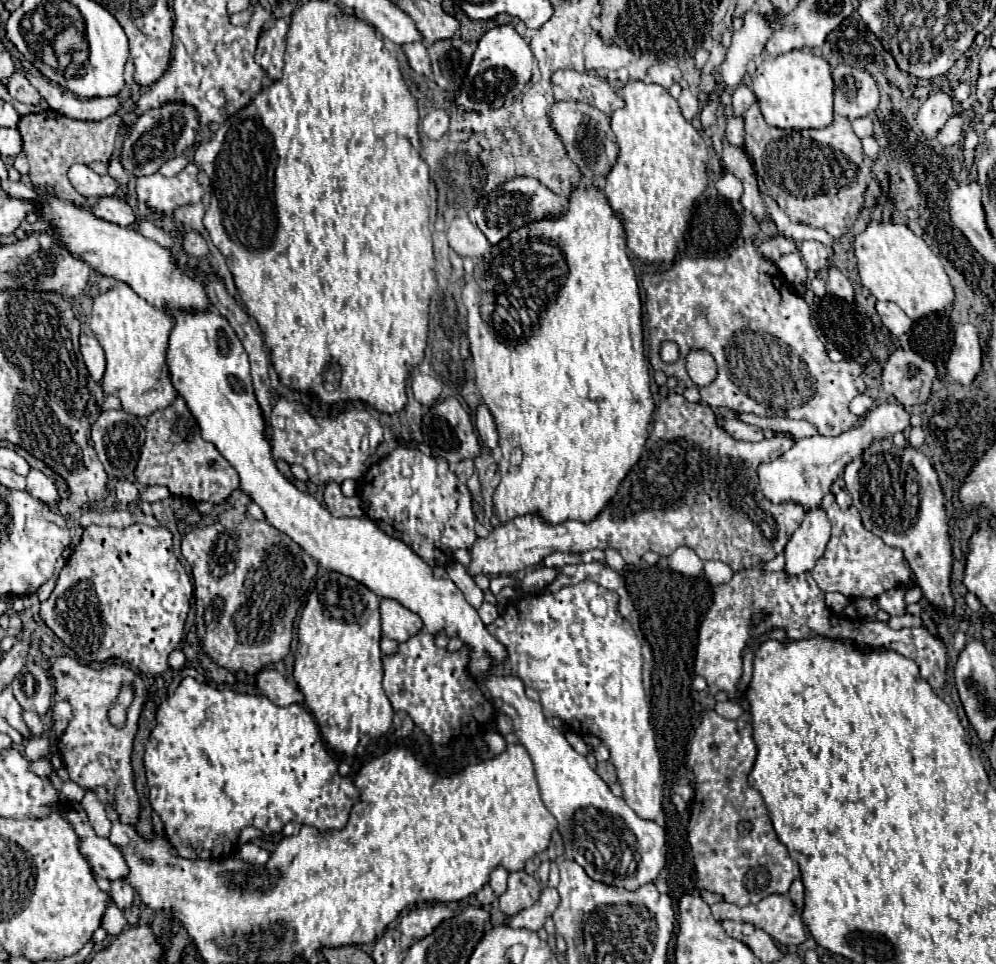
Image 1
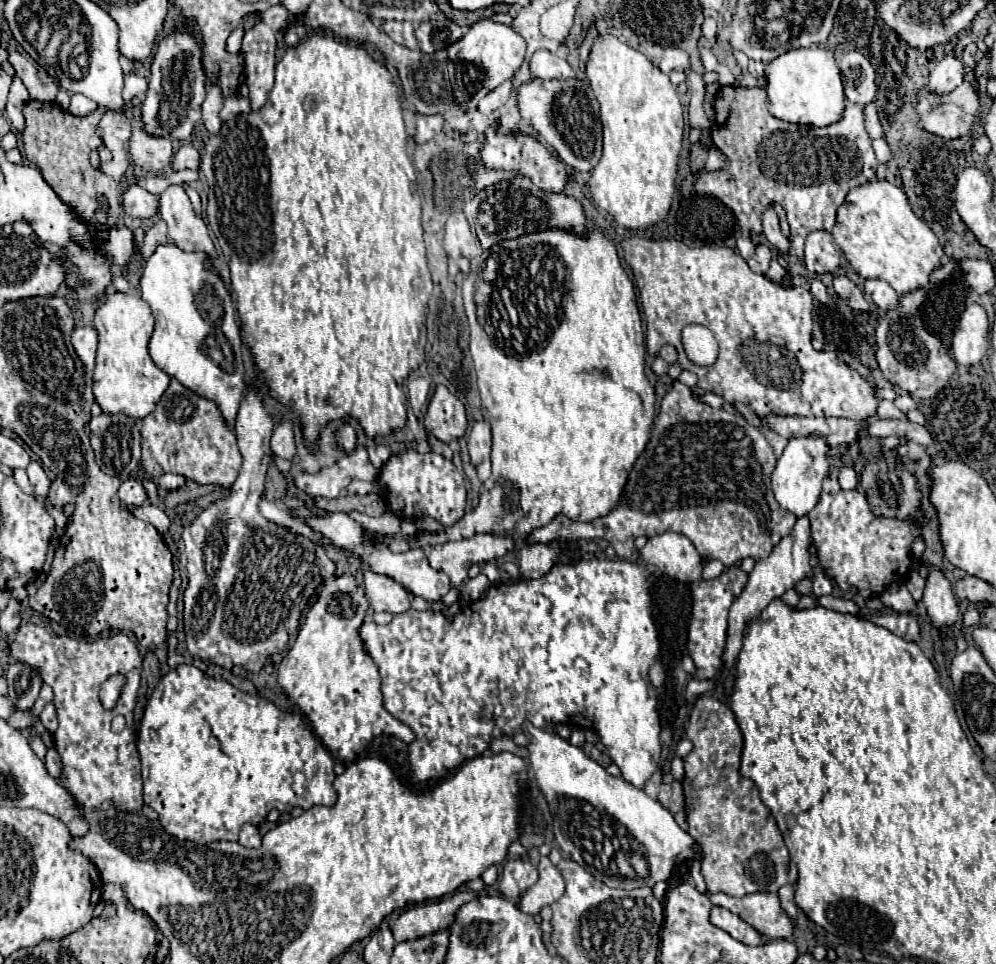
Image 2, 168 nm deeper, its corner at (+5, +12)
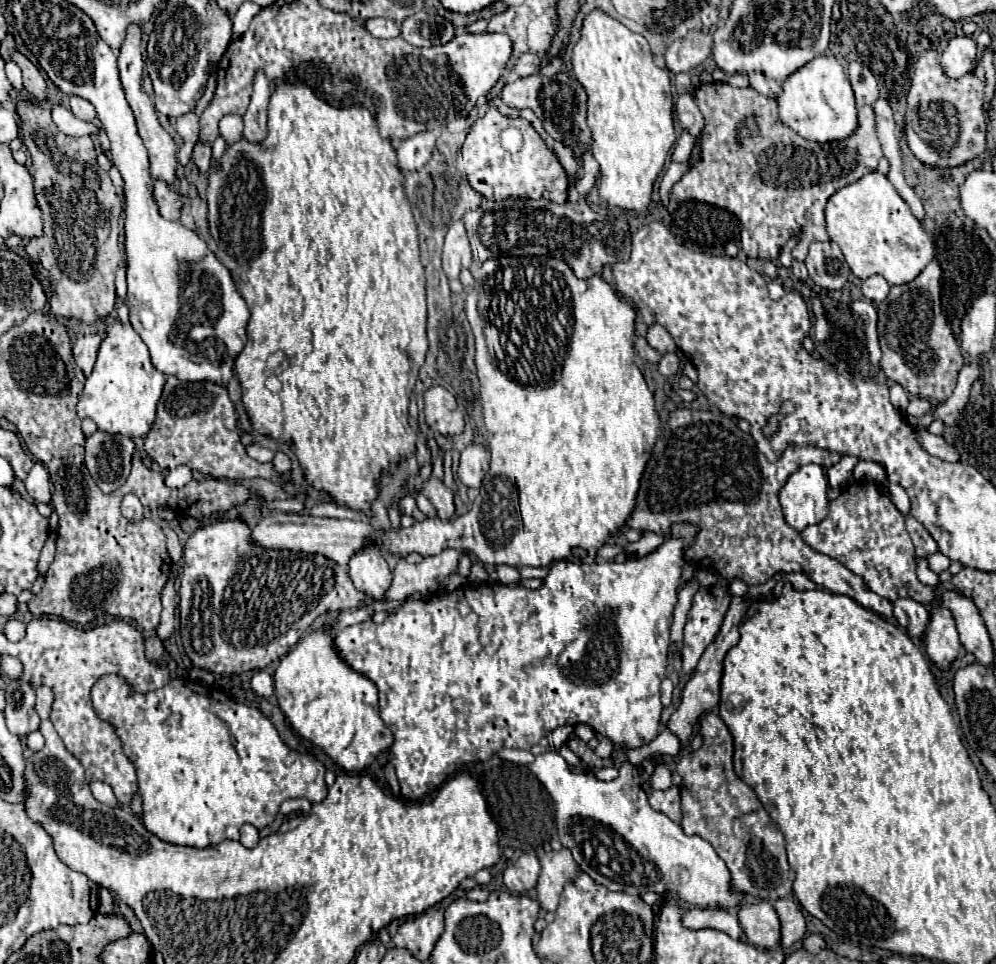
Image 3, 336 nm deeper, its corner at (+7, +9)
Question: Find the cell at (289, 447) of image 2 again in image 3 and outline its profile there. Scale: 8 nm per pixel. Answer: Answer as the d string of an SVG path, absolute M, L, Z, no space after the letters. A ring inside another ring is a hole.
M275 452L275 458L271 460L271 464L273 464L277 474L285 474L291 470L291 462L289 462L287 454L283 454L283 452Z

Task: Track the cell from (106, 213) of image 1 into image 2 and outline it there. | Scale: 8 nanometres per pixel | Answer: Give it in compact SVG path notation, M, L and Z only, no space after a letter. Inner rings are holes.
M131 185L121 195L121 207L127 217L149 219L157 213L157 197L139 185Z

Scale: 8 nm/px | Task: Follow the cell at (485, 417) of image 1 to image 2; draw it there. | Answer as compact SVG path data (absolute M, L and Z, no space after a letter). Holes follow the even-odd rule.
M487 419L475 421L467 447L469 447L469 455L471 455L473 465L479 465L483 459L489 457L489 453L491 453L491 427L489 427Z

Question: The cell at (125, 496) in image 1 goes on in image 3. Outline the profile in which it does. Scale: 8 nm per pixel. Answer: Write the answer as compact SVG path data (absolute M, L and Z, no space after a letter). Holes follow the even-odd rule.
M127 494L127 496L123 498L121 512L123 512L123 516L125 516L129 522L139 522L139 520L143 520L143 506L141 506L139 498L133 496L133 494Z

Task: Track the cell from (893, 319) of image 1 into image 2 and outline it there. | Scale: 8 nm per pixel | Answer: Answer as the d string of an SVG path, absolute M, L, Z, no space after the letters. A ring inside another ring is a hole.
M867 279L865 291L871 291L871 301L881 311L891 311L899 307L899 295L893 291L893 287L887 281L881 279Z

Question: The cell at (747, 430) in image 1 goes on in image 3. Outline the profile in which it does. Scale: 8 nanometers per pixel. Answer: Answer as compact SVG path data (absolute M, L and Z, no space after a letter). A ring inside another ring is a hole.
M925 428L917 430L917 436L919 436L921 446L923 446L931 456L937 456L937 458L941 458L941 460L945 460L945 462L959 462L959 458L961 458L959 452L957 452L949 442L945 442L943 436L935 436L935 434L927 432Z

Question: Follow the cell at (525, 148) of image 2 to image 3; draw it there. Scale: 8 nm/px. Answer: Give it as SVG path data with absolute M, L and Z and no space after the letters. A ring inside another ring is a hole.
M489 106L483 118L479 118L457 152L455 162L461 180L469 182L469 186L489 200L505 200L505 198L529 198L529 200L549 200L555 204L563 204L567 200L569 176L561 166L559 158L549 150L545 140L535 132L535 128L525 118L507 118L495 106ZM515 126L523 134L523 146L519 152L511 154L503 150L499 134L503 128Z

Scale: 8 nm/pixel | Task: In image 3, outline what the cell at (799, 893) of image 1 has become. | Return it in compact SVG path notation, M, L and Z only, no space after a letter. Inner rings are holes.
M779 898L775 902L775 912L781 920L781 946L789 948L791 944L803 940L805 936L805 916L795 898Z

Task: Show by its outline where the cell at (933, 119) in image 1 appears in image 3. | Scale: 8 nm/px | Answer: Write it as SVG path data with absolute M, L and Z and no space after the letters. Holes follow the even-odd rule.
M953 36L941 54L941 64L951 78L959 78L975 68L977 44L969 36Z

